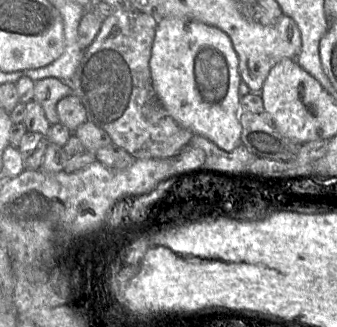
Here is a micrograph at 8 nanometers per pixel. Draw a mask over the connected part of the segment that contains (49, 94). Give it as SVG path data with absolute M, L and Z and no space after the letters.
M57 78L34 81L33 100L41 105L50 125L59 123L56 111L58 101L71 94L70 81L61 81Z

